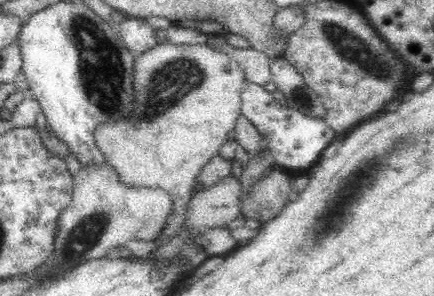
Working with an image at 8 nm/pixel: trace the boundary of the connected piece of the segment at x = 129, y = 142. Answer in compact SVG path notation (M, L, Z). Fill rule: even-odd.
M160 42L151 49L138 54L133 64L133 112L129 118L117 122L97 124L95 146L103 159L115 171L116 178L128 187L162 188L171 193L175 200L175 212L166 226L162 228L158 240L173 239L181 232L186 223L186 212L192 199L190 191L196 176L203 167L219 152L219 148L228 142L227 134L235 128L241 116L241 90L246 80L243 69L226 54L217 52L208 45L175 45ZM143 58L147 66L155 70L143 70Z

